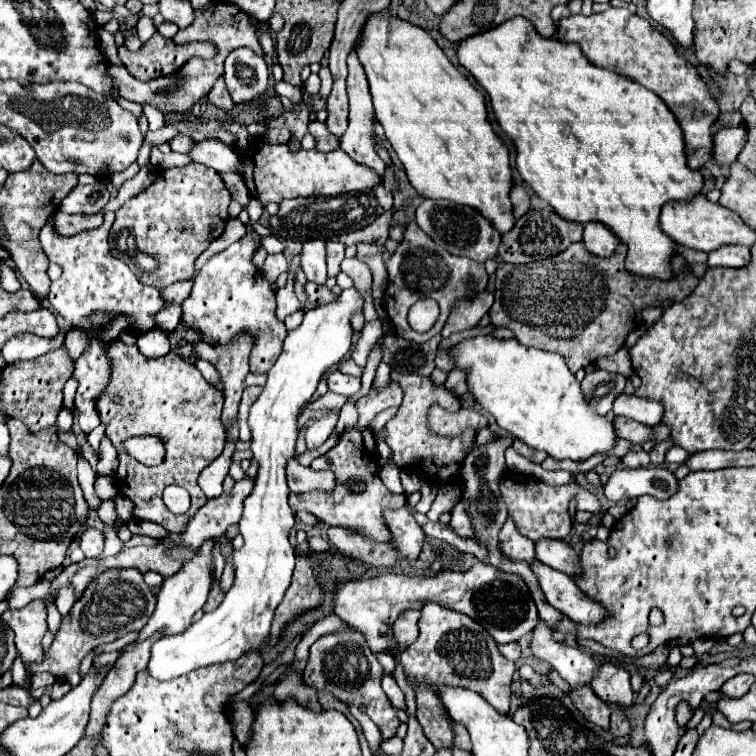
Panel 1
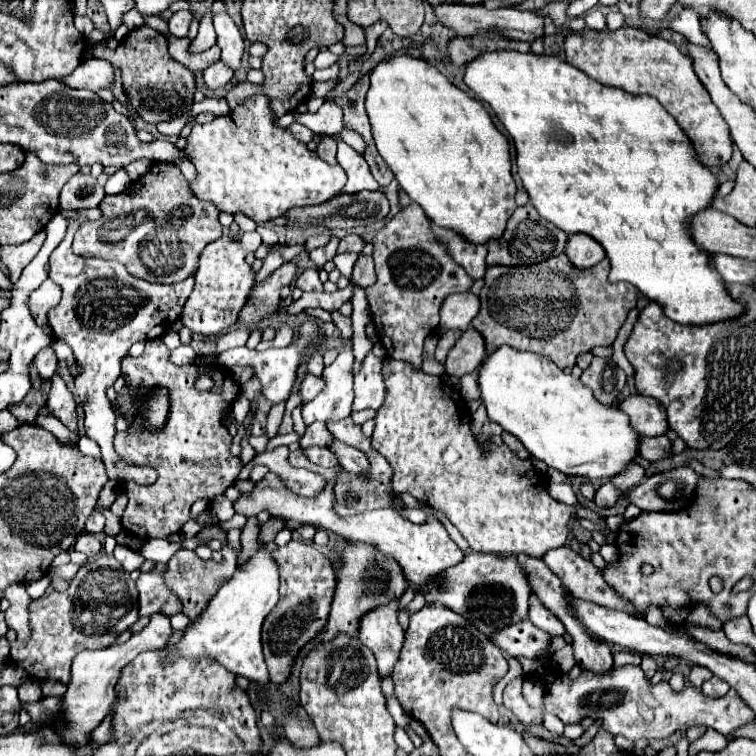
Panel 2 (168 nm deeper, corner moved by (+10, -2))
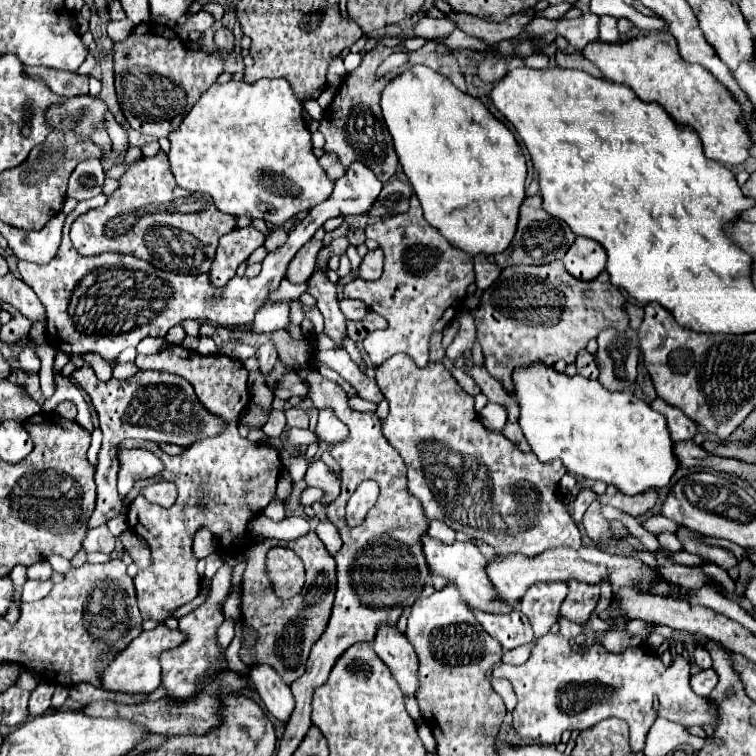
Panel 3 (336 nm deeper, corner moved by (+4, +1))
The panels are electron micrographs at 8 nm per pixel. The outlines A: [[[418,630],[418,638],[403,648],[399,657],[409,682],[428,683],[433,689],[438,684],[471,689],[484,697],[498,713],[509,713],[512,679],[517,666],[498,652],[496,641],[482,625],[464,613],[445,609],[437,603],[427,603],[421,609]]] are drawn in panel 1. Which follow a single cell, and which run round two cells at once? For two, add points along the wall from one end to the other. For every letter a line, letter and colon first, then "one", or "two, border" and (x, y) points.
A: one

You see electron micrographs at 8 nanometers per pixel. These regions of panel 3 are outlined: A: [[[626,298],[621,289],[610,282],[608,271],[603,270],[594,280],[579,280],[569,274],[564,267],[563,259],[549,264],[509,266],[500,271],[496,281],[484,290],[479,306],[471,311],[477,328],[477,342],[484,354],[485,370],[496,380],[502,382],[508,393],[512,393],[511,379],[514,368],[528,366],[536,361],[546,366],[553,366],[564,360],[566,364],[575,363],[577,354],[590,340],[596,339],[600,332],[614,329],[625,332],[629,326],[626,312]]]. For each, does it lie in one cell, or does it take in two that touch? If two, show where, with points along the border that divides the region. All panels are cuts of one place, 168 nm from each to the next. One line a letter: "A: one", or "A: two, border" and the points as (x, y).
A: one

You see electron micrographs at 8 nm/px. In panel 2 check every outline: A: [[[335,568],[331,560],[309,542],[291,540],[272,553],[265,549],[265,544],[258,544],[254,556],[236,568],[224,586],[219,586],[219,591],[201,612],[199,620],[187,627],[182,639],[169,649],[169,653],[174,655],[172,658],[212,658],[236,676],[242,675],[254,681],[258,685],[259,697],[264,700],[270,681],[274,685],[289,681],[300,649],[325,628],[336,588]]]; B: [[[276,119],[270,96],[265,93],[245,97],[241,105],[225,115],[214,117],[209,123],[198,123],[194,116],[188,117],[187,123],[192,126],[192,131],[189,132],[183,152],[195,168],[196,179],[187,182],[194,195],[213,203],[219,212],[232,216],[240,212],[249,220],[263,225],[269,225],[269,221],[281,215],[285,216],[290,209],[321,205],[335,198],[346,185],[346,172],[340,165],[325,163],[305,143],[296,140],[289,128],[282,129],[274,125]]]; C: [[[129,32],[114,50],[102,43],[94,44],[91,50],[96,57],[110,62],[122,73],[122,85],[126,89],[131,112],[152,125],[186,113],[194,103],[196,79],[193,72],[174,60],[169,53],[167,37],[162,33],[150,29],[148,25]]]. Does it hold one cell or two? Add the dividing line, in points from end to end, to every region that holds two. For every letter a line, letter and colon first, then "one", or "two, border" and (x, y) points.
A: two, border (272, 553), (277, 565), (278, 599), (263, 619), (260, 629), (262, 656), (271, 680)
B: one
C: one

